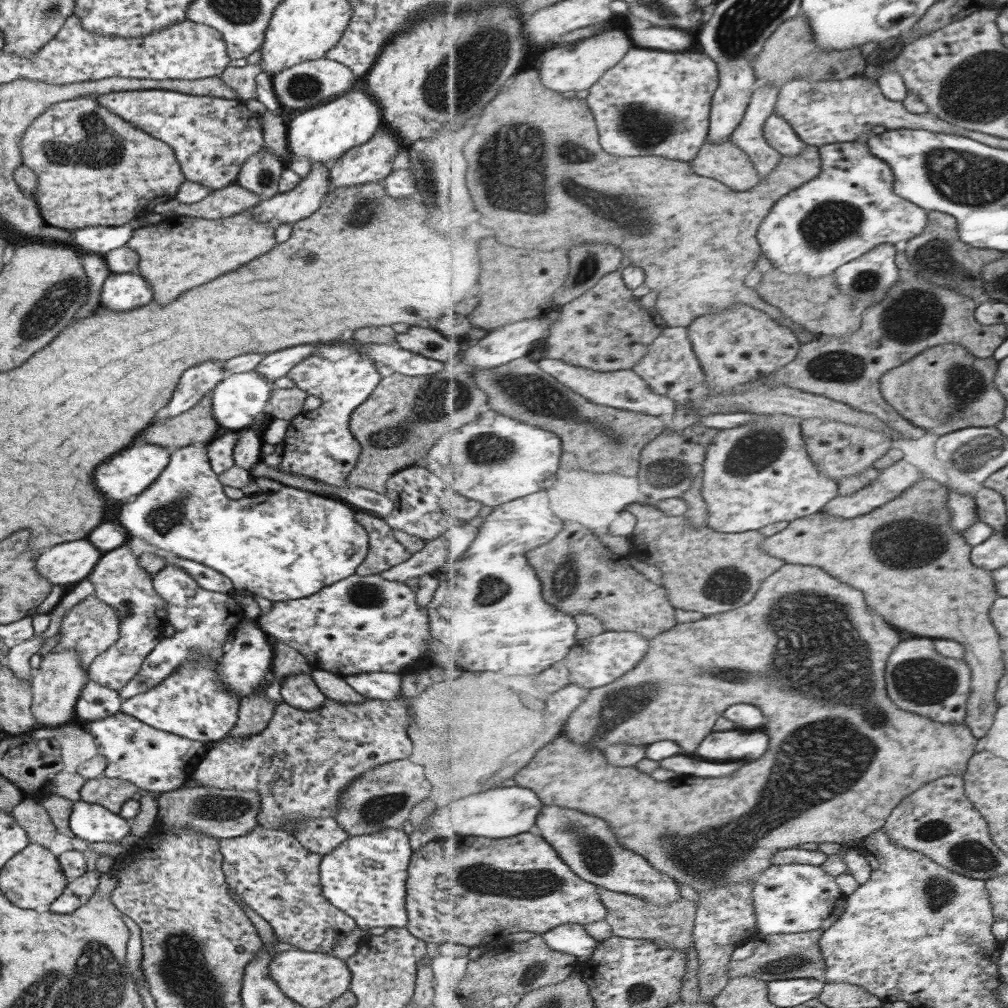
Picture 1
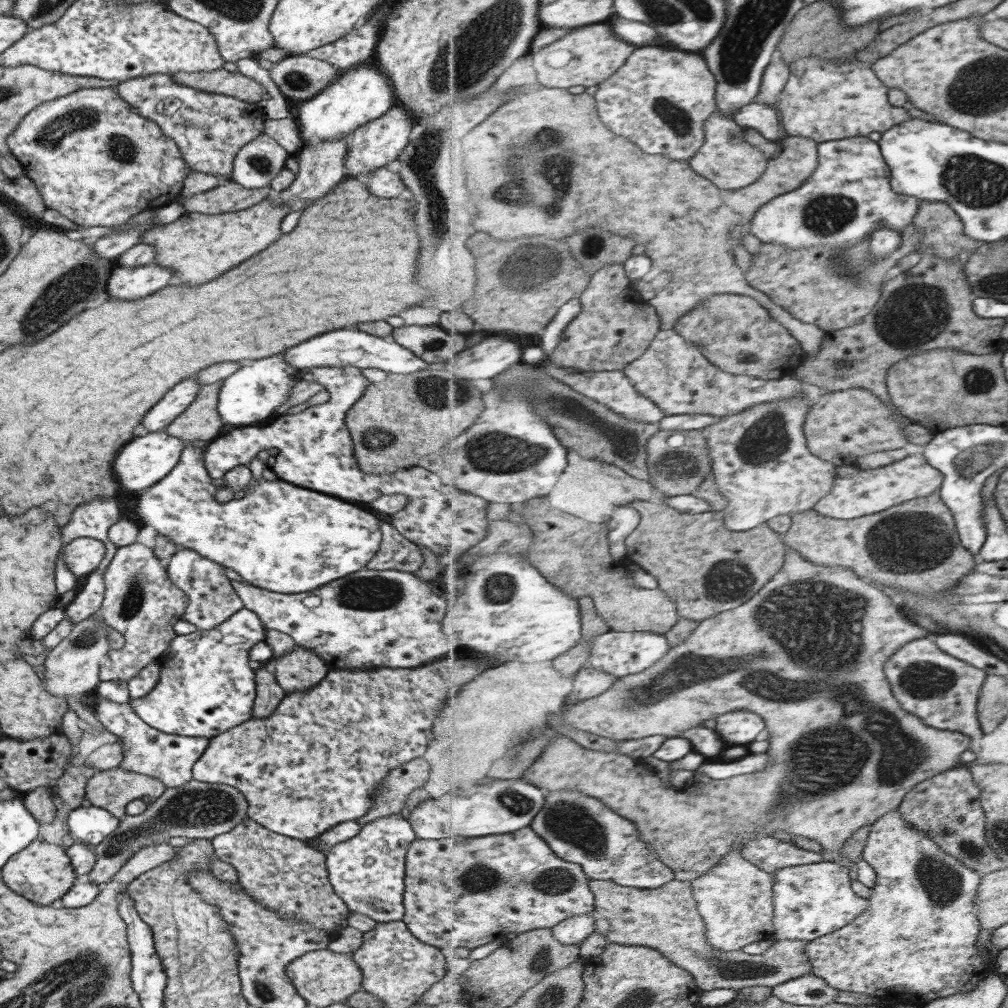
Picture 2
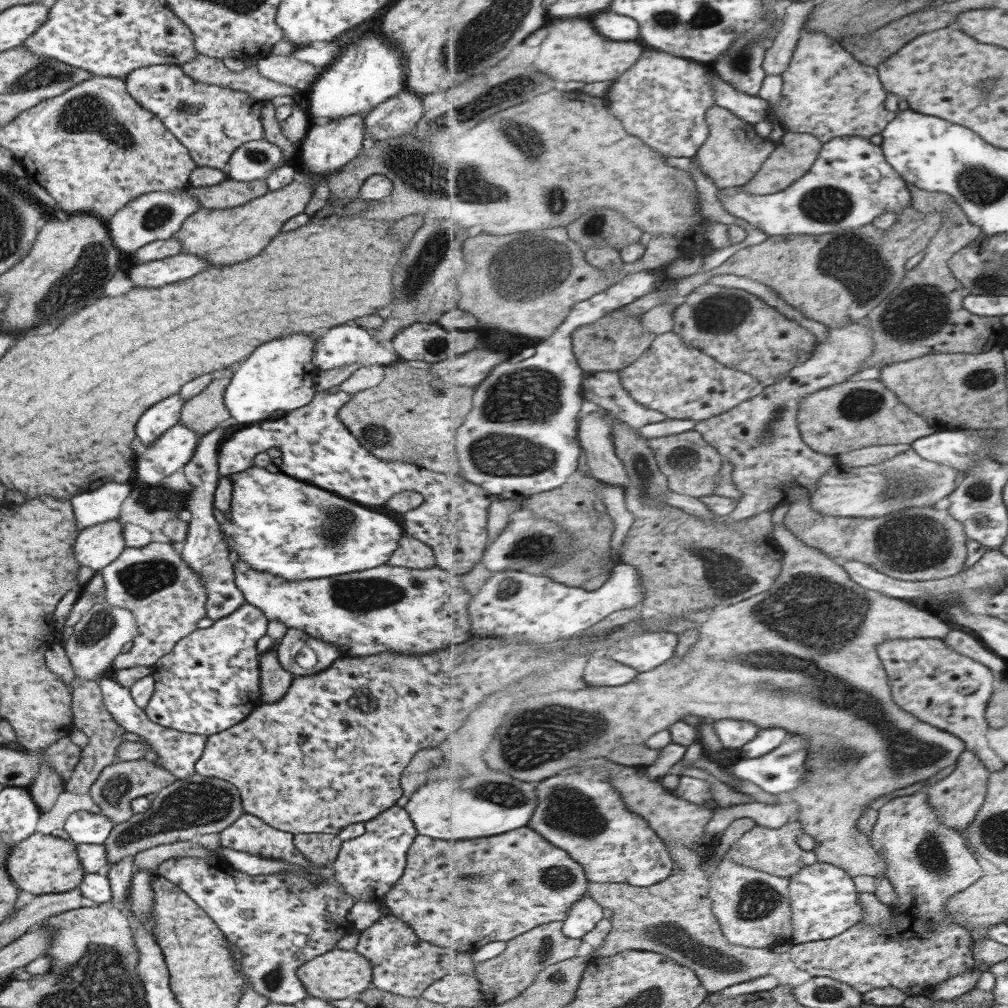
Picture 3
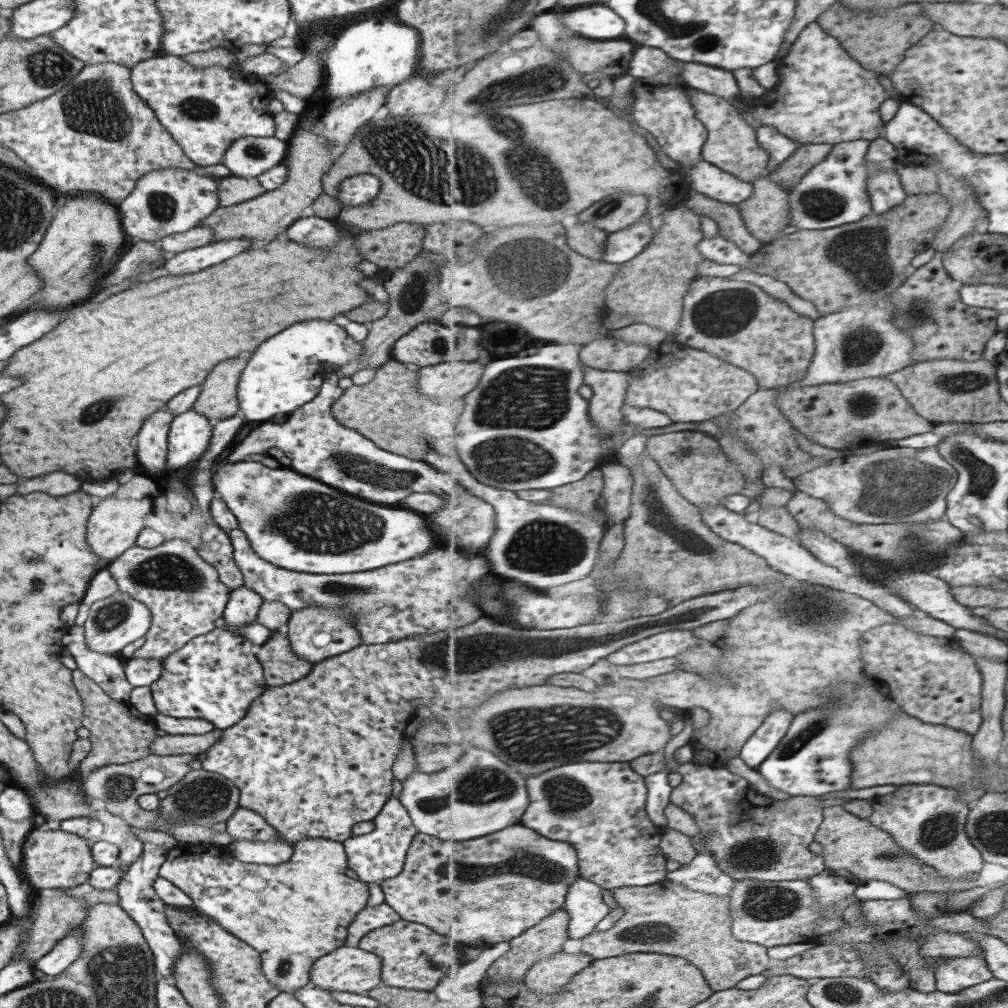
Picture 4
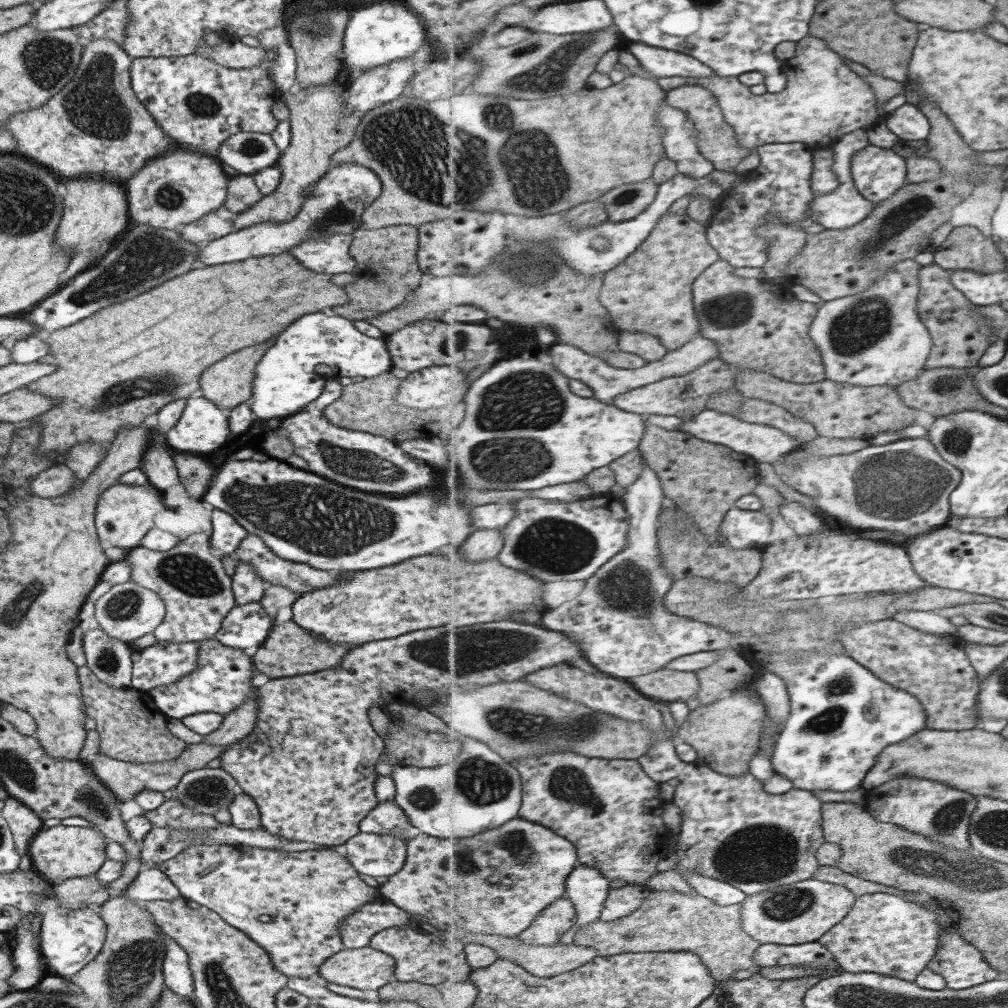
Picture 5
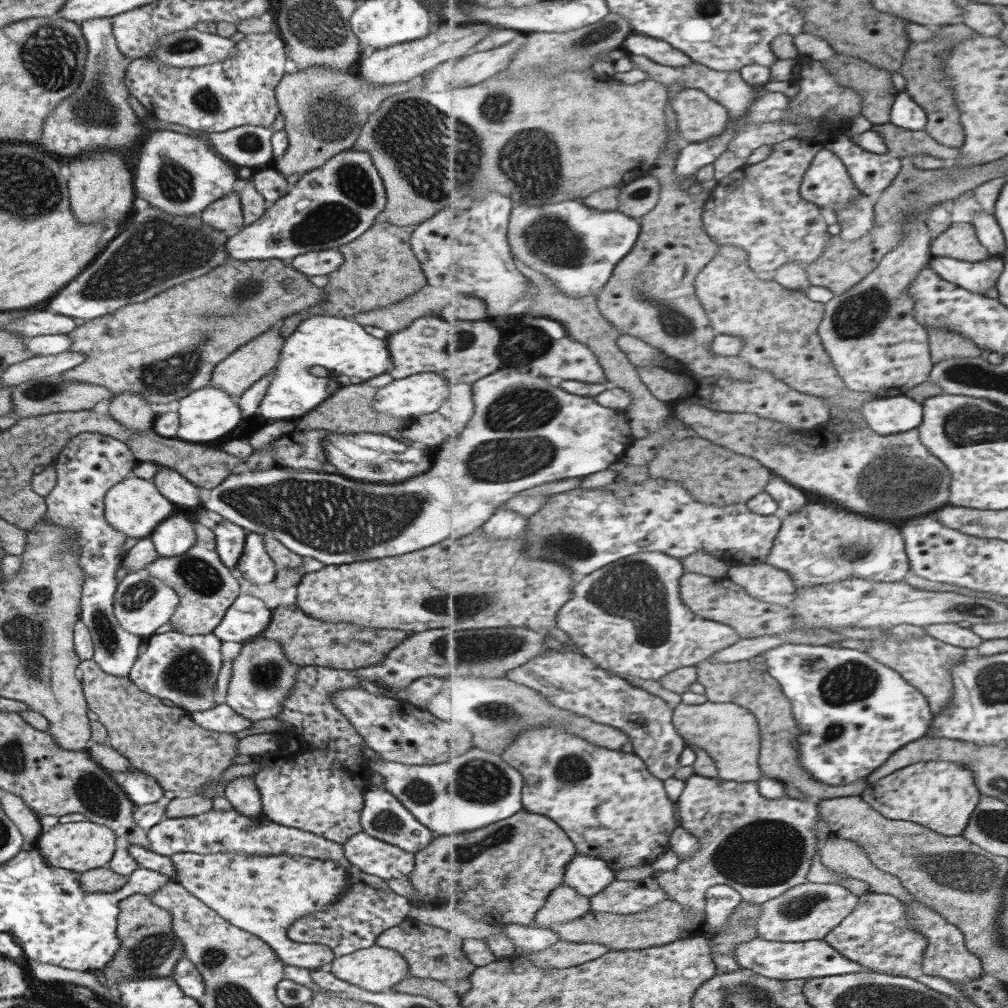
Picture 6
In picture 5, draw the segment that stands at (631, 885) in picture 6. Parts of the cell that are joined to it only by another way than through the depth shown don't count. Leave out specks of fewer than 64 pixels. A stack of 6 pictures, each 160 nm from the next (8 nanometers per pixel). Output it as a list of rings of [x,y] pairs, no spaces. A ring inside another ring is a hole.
[[[625,886],[610,891],[605,901],[600,919],[602,921],[617,921],[629,917],[643,908],[649,899],[651,891],[647,886]]]

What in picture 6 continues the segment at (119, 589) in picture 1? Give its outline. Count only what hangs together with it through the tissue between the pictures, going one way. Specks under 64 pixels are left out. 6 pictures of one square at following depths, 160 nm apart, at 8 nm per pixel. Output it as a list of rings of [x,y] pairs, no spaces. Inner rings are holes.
[[[197,523],[194,525],[194,531],[195,544],[187,550],[185,555],[170,558],[158,557],[144,567],[151,577],[163,581],[177,593],[178,603],[168,620],[172,624],[171,631],[191,636],[211,633],[239,592],[237,581],[215,553],[212,528]]]

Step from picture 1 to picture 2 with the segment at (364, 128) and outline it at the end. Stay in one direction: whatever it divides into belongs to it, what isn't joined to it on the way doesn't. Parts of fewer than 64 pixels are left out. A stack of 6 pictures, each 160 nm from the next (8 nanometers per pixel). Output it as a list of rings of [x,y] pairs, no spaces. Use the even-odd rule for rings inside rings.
[[[374,60],[351,70],[341,71],[322,91],[299,103],[295,122],[298,124],[303,146],[317,141],[334,141],[353,133],[358,126],[379,118],[395,104],[392,86]]]

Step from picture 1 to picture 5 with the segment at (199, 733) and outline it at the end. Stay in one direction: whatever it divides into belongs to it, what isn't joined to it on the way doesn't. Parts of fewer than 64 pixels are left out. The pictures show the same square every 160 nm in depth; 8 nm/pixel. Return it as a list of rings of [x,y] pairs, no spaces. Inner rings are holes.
[[[238,561],[234,573],[230,576],[231,588],[236,605],[257,602],[265,589],[265,582],[254,573],[253,565]],[[213,637],[198,641],[196,668],[179,680],[158,686],[146,694],[167,718],[180,719],[198,712],[216,712],[225,716],[242,704],[250,691],[253,664],[239,648],[229,648]]]

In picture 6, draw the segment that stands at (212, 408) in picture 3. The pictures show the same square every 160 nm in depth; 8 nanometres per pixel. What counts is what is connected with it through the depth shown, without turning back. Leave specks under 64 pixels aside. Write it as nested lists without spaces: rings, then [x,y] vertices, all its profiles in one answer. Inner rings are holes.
[[[277,324],[267,332],[259,334],[255,339],[239,346],[233,354],[224,358],[223,362],[218,362],[212,370],[208,385],[221,389],[224,393],[230,394],[233,399],[236,399],[254,382],[269,373],[277,364],[281,347],[283,347],[284,338],[279,336],[279,326],[280,324]]]

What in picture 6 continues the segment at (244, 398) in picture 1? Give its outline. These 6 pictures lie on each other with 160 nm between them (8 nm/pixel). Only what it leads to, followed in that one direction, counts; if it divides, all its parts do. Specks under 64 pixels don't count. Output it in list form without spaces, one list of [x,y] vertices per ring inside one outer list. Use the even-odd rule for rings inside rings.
[[[333,315],[308,316],[283,340],[277,364],[271,370],[274,374],[268,382],[267,394],[263,395],[259,404],[259,414],[271,420],[295,421],[323,402],[328,397],[329,380],[317,380],[308,371],[312,366],[322,366],[334,376],[344,374],[366,381],[388,372],[391,361],[386,340],[369,335],[364,327],[350,318],[337,318]]]

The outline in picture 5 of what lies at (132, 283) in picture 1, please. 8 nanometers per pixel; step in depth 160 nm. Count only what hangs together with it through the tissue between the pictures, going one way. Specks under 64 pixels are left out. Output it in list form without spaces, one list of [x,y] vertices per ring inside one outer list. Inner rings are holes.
[[[343,163],[331,167],[310,187],[311,192],[302,196],[298,213],[290,221],[260,222],[215,238],[200,249],[197,260],[201,264],[237,262],[237,260],[245,260],[245,258],[290,252],[294,246],[304,240],[327,238],[338,232],[352,234],[359,226],[358,220],[360,220],[363,209],[379,196],[382,186],[378,176],[367,167]]]

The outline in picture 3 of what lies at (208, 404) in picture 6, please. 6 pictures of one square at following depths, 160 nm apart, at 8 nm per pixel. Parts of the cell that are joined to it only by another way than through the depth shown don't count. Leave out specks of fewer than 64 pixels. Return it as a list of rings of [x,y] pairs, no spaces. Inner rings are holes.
[[[182,424],[171,425],[156,438],[145,451],[134,456],[137,482],[156,486],[159,480],[179,470],[190,461],[199,436]]]

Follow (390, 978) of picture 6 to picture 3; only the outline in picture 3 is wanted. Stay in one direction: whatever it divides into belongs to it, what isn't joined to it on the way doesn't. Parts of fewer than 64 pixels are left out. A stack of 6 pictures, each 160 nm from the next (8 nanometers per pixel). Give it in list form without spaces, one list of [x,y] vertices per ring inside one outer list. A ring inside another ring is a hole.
[[[332,948],[307,962],[304,962],[294,971],[304,986],[307,995],[322,998],[327,1002],[338,1001],[344,998],[356,998],[372,984],[371,963],[360,954],[351,950]]]

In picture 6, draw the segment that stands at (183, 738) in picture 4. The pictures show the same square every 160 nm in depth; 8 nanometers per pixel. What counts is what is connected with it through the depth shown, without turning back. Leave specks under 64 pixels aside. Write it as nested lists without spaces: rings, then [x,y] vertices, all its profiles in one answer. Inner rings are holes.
[[[262,634],[245,641],[230,663],[231,676],[227,684],[225,704],[252,723],[277,716],[284,698],[288,697],[295,684],[295,675],[300,666],[288,661],[277,641],[265,638]]]

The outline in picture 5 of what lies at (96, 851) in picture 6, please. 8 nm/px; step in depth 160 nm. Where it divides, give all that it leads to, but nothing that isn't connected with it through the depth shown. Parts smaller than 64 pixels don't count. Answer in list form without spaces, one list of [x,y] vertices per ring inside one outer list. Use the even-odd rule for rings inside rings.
[[[51,826],[49,829],[41,829],[34,834],[28,844],[28,855],[32,860],[31,869],[43,877],[47,883],[55,885],[57,880],[67,880],[75,877],[88,877],[95,874],[98,868],[105,862],[106,843],[101,836],[91,828],[77,826]]]

